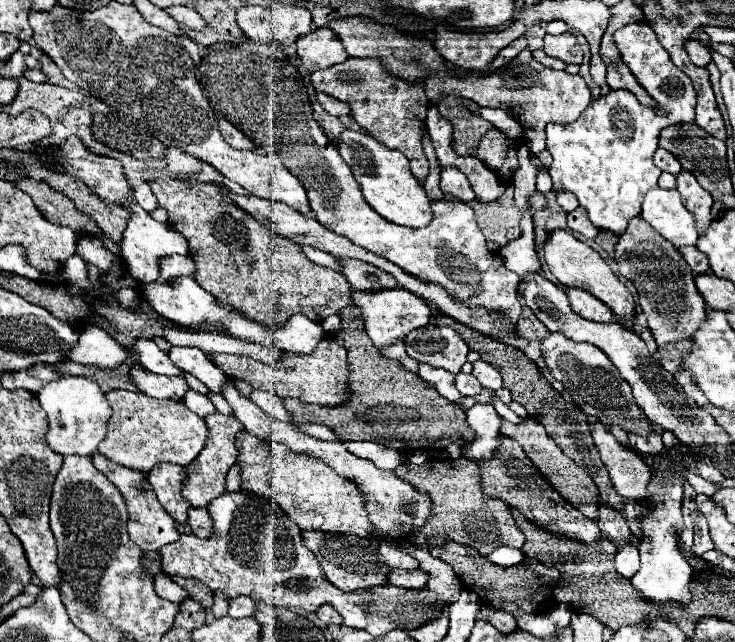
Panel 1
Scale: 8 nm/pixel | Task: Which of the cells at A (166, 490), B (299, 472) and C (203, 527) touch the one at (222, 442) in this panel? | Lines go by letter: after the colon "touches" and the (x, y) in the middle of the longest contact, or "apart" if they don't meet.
A: touches (182, 489)
B: touches (236, 446)
C: touches (198, 507)

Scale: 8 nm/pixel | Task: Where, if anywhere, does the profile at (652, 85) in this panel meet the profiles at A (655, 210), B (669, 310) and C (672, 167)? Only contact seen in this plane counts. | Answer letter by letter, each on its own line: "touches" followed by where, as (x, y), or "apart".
A: touches (644, 196)
B: touches (628, 224)
C: touches (654, 162)

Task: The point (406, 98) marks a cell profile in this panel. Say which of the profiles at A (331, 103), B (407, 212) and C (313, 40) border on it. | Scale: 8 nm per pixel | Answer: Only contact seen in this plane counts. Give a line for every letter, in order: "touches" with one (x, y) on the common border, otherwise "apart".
A: touches (336, 99)
B: touches (394, 149)
C: touches (330, 66)

